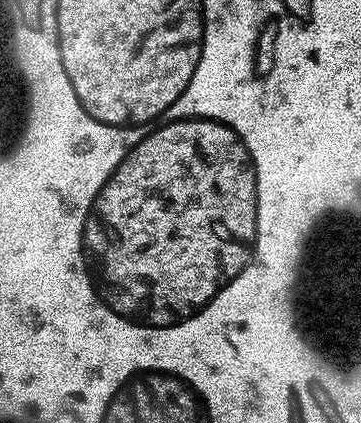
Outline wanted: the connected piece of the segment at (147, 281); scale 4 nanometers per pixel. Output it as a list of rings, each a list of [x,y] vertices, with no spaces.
[[[175,115],[175,119],[163,119],[163,123],[150,123],[143,127],[139,139],[119,155],[119,163],[107,171],[107,179],[99,183],[99,191],[91,195],[91,203],[87,203],[87,211],[83,211],[83,227],[79,227],[79,259],[83,259],[83,275],[87,275],[91,295],[95,295],[99,307],[111,311],[119,323],[139,327],[142,331],[172,331],[175,327],[183,327],[183,323],[191,323],[191,319],[199,319],[199,315],[203,315],[203,311],[207,311],[207,307],[211,307],[235,279],[243,279],[251,267],[261,265],[259,202],[259,159],[255,159],[247,135],[243,135],[235,123],[219,119],[219,115]]]

